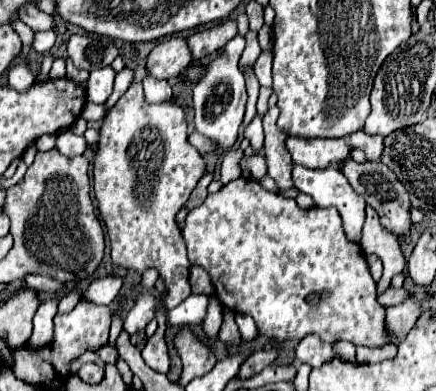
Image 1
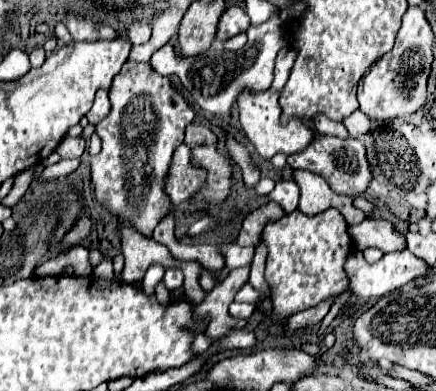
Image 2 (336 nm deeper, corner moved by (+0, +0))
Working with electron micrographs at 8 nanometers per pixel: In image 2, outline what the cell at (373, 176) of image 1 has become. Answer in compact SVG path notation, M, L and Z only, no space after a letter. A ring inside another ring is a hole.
M317 133L315 139L303 151L289 155L287 163L293 169L307 169L311 173L321 175L335 193L341 193L341 195L347 195L347 197L355 197L355 195L365 193L365 189L371 181L371 173L369 173L369 165L367 165L367 159L365 159L363 143L353 139L353 137L339 139L339 137L329 137L329 135L319 135Z

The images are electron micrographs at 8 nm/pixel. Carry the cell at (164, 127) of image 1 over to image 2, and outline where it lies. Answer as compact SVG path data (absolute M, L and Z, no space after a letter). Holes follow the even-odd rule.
M127 61L109 87L109 101L109 115L95 125L95 133L103 143L101 153L91 157L91 181L95 185L95 195L111 215L119 219L129 219L131 223L135 223L135 229L151 237L157 223L169 211L169 197L163 191L163 183L171 165L171 155L175 147L183 143L183 131L193 121L195 113L185 97L171 87L169 79L155 73L149 63Z

